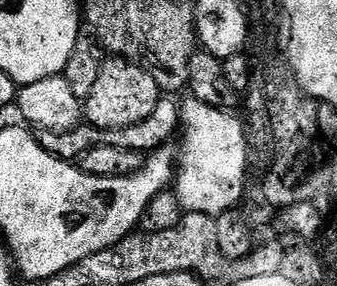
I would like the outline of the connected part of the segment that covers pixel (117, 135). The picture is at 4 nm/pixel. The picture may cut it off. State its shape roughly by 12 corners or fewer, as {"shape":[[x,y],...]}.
{"shape":[[162,98],[143,122],[107,130],[82,122],[40,130],[47,154],[80,161],[95,146],[142,154],[166,147],[182,127],[176,99]]}

